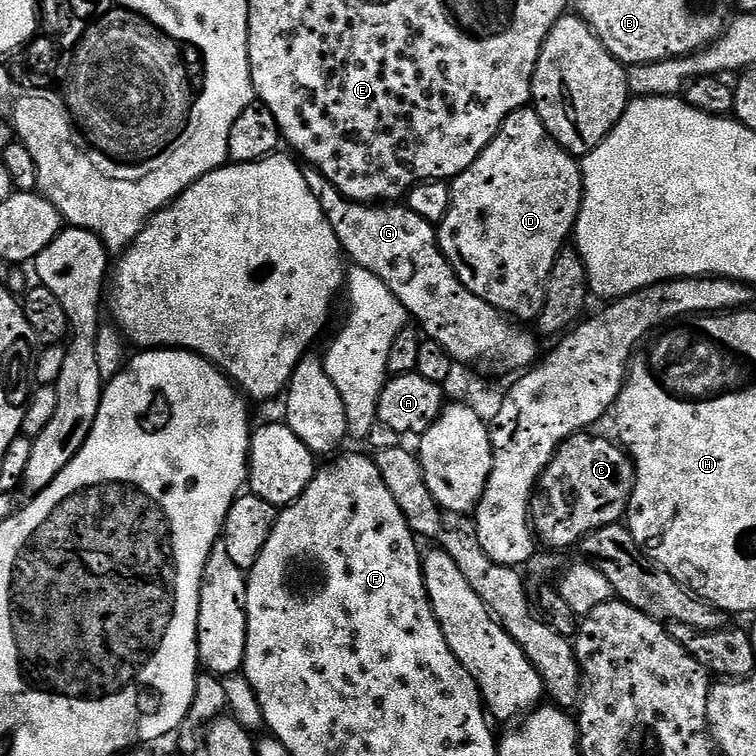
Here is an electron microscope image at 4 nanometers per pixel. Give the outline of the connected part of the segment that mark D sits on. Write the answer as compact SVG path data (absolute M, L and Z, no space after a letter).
M525 106L519 108L505 118L504 125L496 132L496 137L486 146L486 150L482 150L482 154L478 154L475 162L461 176L457 176L451 181L450 206L438 225L440 253L448 259L454 274L460 279L462 286L466 286L466 290L470 290L470 294L482 298L482 302L494 306L499 312L504 313L505 316L515 318L517 321L535 321L539 317L544 305L544 287L548 281L548 271L556 255L560 253L561 248L565 247L566 241L573 235L576 216L579 214L581 196L583 194L580 166L581 161L577 157L573 156L571 152L567 152L553 136L549 136L542 118L538 118L535 107Z

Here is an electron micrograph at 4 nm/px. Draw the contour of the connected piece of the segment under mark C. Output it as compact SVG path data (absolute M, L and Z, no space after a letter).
M585 430L568 437L553 454L546 470L540 473L530 505L530 523L537 541L541 545L549 544L549 549L579 545L580 539L588 532L625 519L634 479L632 461L619 443L611 444L606 437L591 436L592 434L591 431Z

